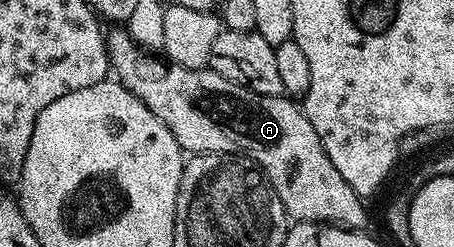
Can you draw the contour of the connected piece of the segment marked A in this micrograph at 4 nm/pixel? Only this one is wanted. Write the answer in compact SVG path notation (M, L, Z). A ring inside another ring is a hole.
M128 28L110 29L113 30L108 30L107 33L109 64L116 80L125 85L127 91L136 95L168 127L171 135L175 135L175 139L181 144L182 150L193 155L198 153L244 155L263 170L269 184L279 195L286 213L294 222L329 223L334 219L341 219L337 217L364 215L366 202L353 190L351 183L347 183L347 179L339 175L315 127L311 127L311 119L307 119L304 108L296 100L285 95L268 97L265 94L257 94L247 86L217 74L210 67L203 69L188 69L182 65L170 67L160 56L157 58L152 52L142 49L130 35Z

